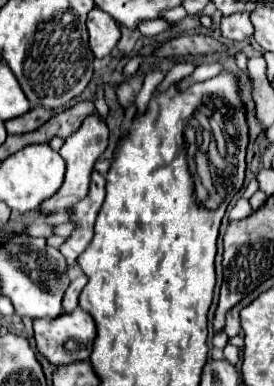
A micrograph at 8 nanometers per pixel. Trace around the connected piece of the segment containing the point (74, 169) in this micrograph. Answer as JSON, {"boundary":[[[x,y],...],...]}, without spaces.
{"boundary":[[[94,112],[90,116],[84,118],[84,122],[80,124],[80,128],[76,132],[72,132],[68,138],[64,138],[64,146],[60,148],[60,156],[66,160],[66,176],[64,176],[64,184],[60,186],[60,190],[50,196],[48,200],[44,200],[44,204],[40,206],[44,212],[58,212],[58,210],[66,210],[72,204],[76,204],[78,200],[82,200],[88,194],[88,186],[90,186],[90,174],[94,168],[94,162],[100,158],[100,154],[106,150],[108,146],[108,126],[106,122]]]}

